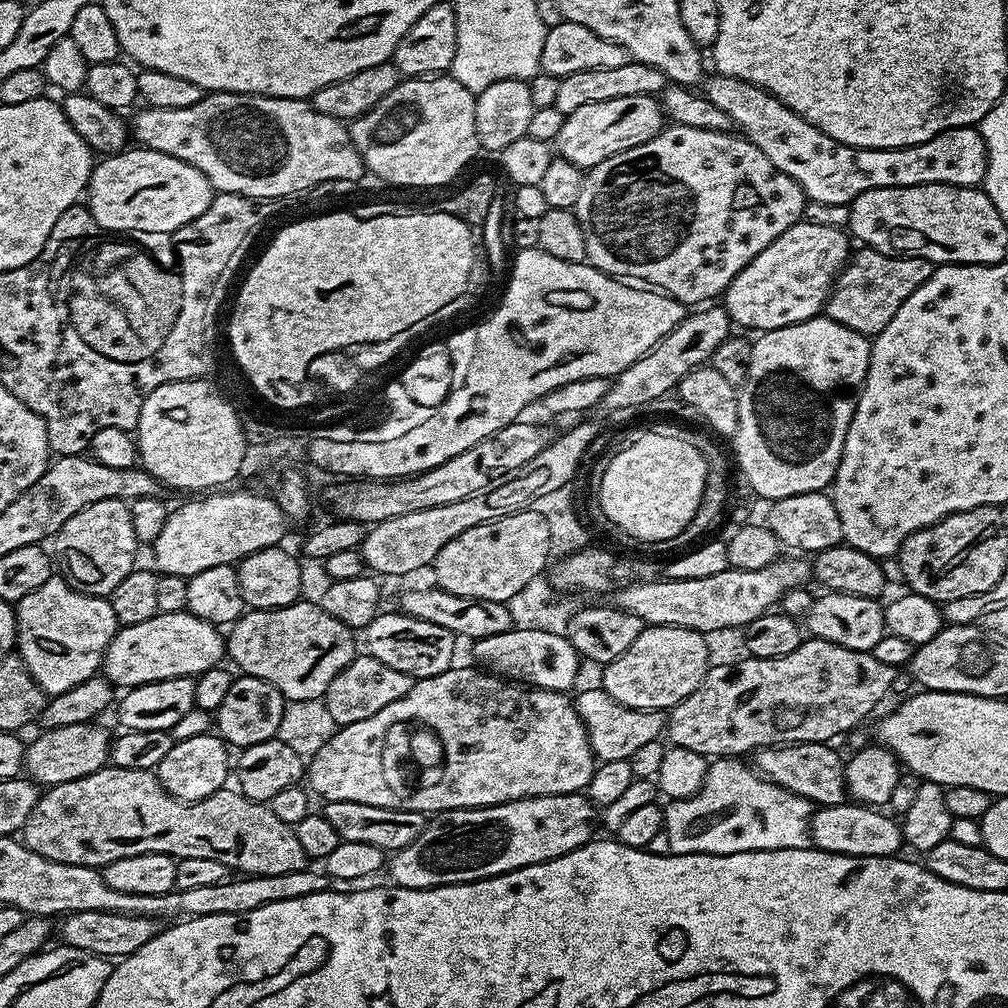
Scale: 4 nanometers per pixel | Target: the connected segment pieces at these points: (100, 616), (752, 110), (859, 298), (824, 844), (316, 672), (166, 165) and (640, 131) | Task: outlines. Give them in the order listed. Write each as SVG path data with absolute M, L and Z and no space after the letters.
M56 574L46 582L42 582L38 590L26 594L26 598L15 601L14 611L18 654L24 659L25 666L38 682L38 686L42 686L42 690L48 693L49 697L61 695L64 691L97 675L104 663L104 652L118 631L111 599L82 594L71 588L63 578Z
M719 74L709 75L706 80L707 84L708 100L714 102L718 110L722 110L731 123L733 120L734 123L748 128L746 139L754 146L758 146L758 150L762 150L762 154L766 154L766 158L770 158L770 162L774 162L774 166L782 170L782 174L789 176L811 203L813 200L816 204L848 206L854 198L858 198L858 194L866 190L909 188L923 184L953 184L963 188L974 188L984 183L988 151L979 127L951 128L926 142L909 148L851 148L845 144L839 144L822 130L818 130L809 120L802 118L794 110L790 110L778 97L770 95L764 88L754 86L745 80Z
M867 246L851 257L836 277L826 301L826 315L858 334L875 338L898 314L902 302L922 286L933 274L934 266L921 256L887 256Z
M859 802L817 807L811 817L811 843L824 852L843 856L896 856L904 844L901 825L880 812Z
M301 598L290 606L245 611L244 615L227 629L226 656L241 668L239 671L243 675L272 683L285 701L319 700L330 682L334 682L336 675L358 655L358 640L352 636L355 636L353 629L338 622L338 618L330 618L330 614L326 614L326 610L322 610L319 603L312 601L311 604L307 598Z
M132 146L101 160L88 179L86 207L103 231L173 232L194 222L212 201L214 189L206 174L170 154Z
M631 96L610 98L610 102L590 102L590 106L578 106L578 110L564 117L554 148L575 168L590 170L606 162L606 158L614 154L625 152L634 146L642 146L642 142L650 142L665 124L664 110L655 96Z

